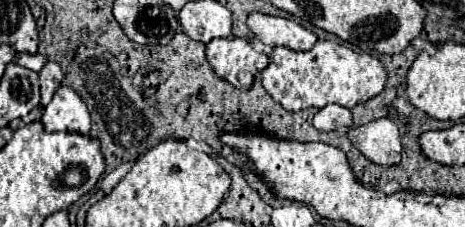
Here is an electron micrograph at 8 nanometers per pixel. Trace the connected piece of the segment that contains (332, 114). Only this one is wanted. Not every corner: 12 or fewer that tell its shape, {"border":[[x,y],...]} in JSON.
{"border":[[326,105],[314,115],[314,127],[336,131],[350,127],[352,113]]}

